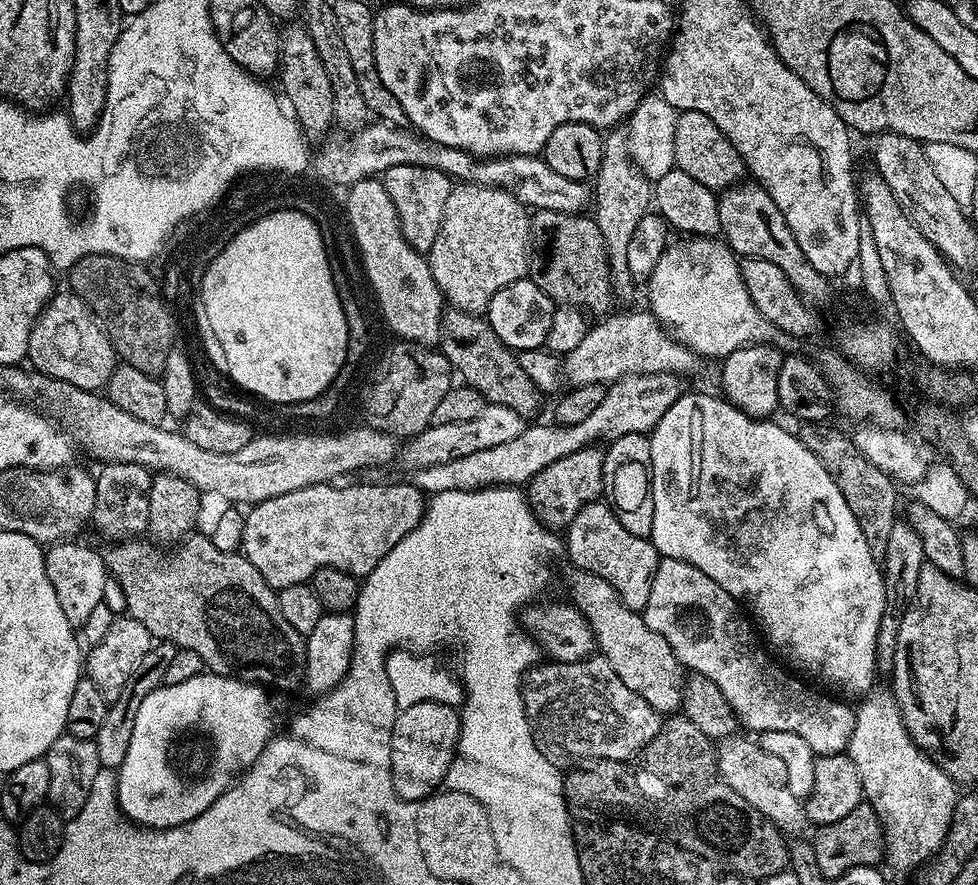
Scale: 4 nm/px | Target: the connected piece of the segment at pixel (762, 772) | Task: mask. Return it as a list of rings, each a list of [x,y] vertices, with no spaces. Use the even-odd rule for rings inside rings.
[[[737,734],[729,736],[727,740],[719,741],[716,753],[716,765],[720,776],[734,790],[734,794],[742,794],[754,810],[758,810],[785,834],[800,834],[804,827],[809,827],[808,815],[804,812],[804,805],[794,794],[790,794],[790,786],[786,782],[786,766],[774,758],[774,754],[766,754],[762,746],[755,739],[747,735]]]

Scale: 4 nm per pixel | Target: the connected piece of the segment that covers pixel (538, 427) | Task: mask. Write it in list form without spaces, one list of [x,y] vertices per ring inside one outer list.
[[[674,372],[658,374],[642,374],[641,376],[623,376],[607,385],[602,403],[598,410],[577,424],[529,423],[518,434],[518,438],[510,442],[501,442],[498,446],[490,446],[490,450],[478,450],[474,454],[466,454],[466,458],[450,458],[450,462],[438,462],[438,466],[417,468],[411,473],[411,484],[425,494],[435,494],[446,490],[474,490],[490,488],[497,484],[513,486],[527,485],[533,476],[537,476],[550,462],[558,462],[566,454],[581,452],[586,446],[595,445],[603,436],[609,441],[618,439],[622,434],[642,432],[651,433],[652,429],[670,410],[670,406],[682,394],[681,377]]]

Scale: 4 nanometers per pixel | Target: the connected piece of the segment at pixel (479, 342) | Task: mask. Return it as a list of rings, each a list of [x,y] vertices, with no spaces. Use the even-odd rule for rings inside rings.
[[[449,307],[440,319],[438,348],[452,363],[455,375],[459,379],[461,376],[467,387],[478,390],[487,403],[510,406],[510,410],[518,410],[518,414],[525,418],[532,418],[539,410],[542,394],[538,386],[534,386],[526,370],[522,370],[519,355],[501,342],[483,315],[471,316]]]

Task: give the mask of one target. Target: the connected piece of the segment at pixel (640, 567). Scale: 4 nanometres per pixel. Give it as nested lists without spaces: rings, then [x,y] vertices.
[[[604,502],[582,506],[582,510],[578,510],[578,514],[574,514],[574,518],[568,523],[566,535],[566,556],[568,552],[571,563],[610,582],[610,586],[618,590],[618,598],[622,598],[622,602],[626,602],[630,610],[643,613],[650,598],[650,586],[654,582],[656,567],[662,559],[651,539],[630,534],[630,530],[626,530],[622,522],[618,522],[616,513]]]

